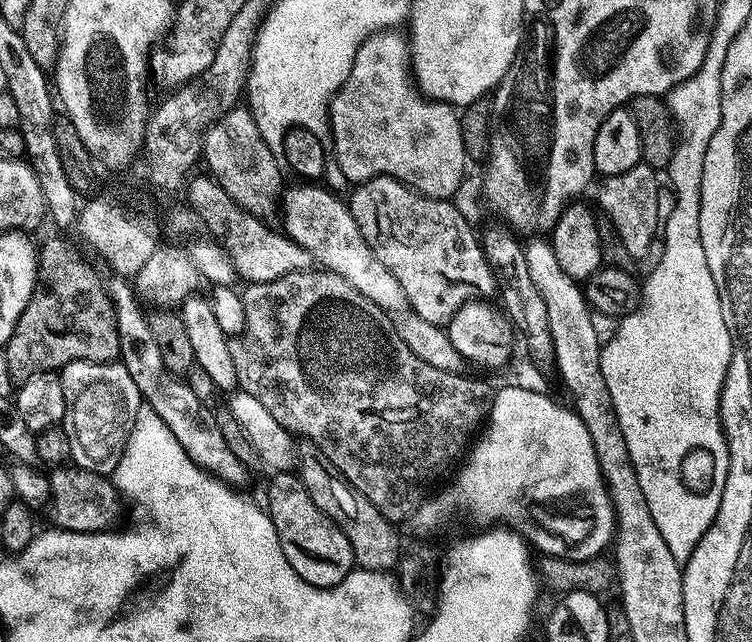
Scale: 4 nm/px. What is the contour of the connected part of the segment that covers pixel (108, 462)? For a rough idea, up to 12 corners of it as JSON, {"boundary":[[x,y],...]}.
{"boundary":[[126,366],[112,378],[64,388],[67,455],[77,468],[111,474],[142,407]]}

